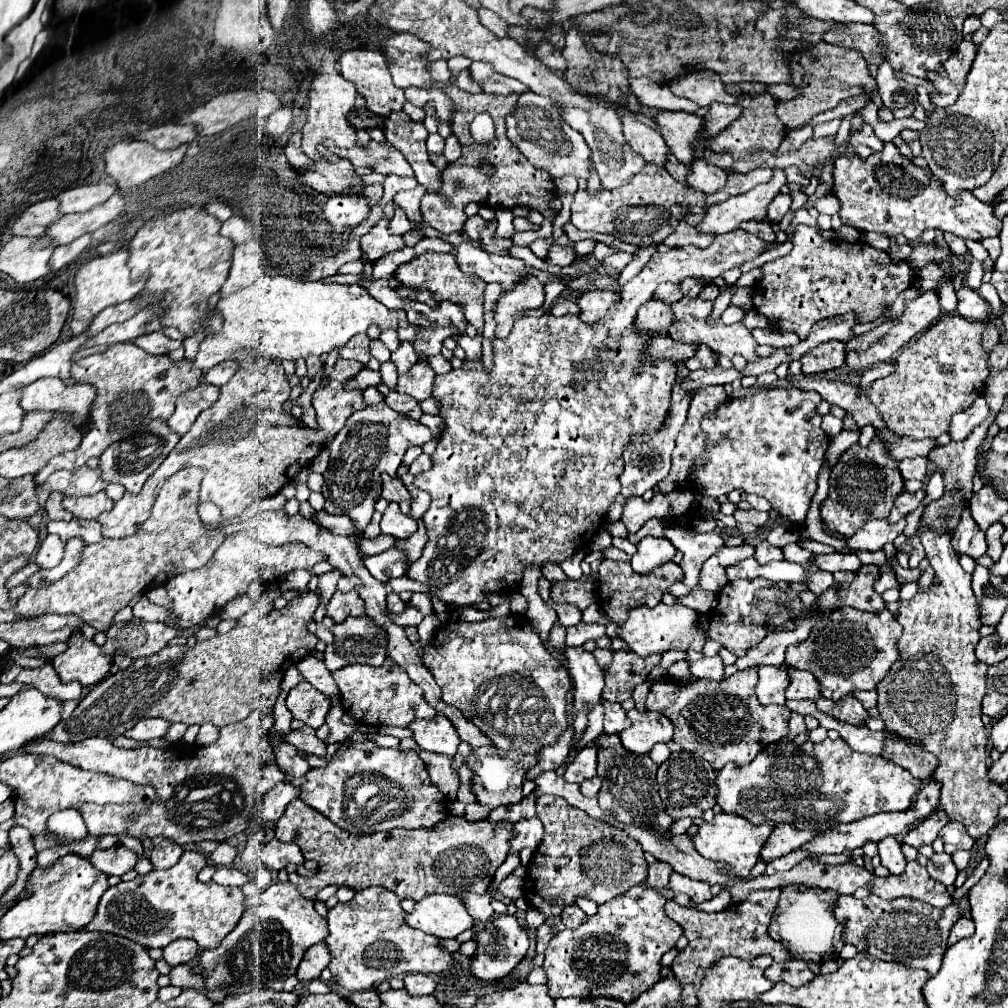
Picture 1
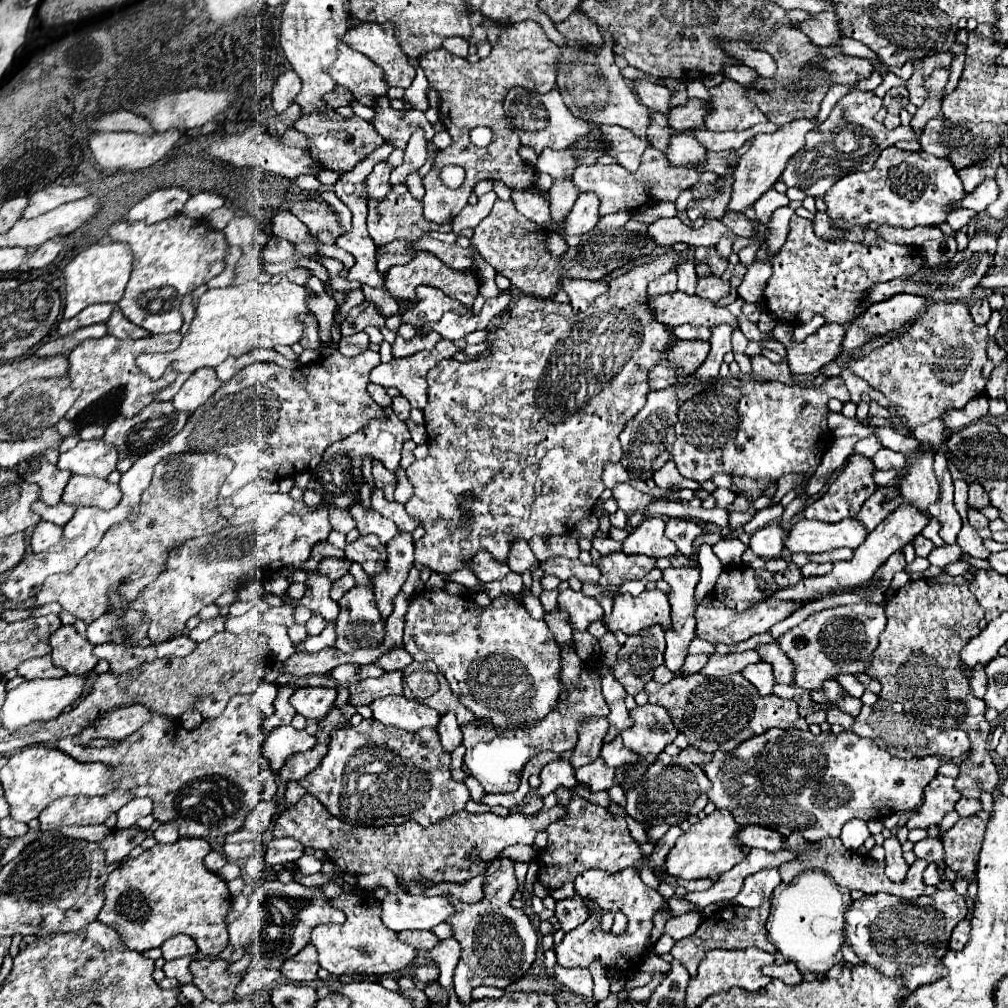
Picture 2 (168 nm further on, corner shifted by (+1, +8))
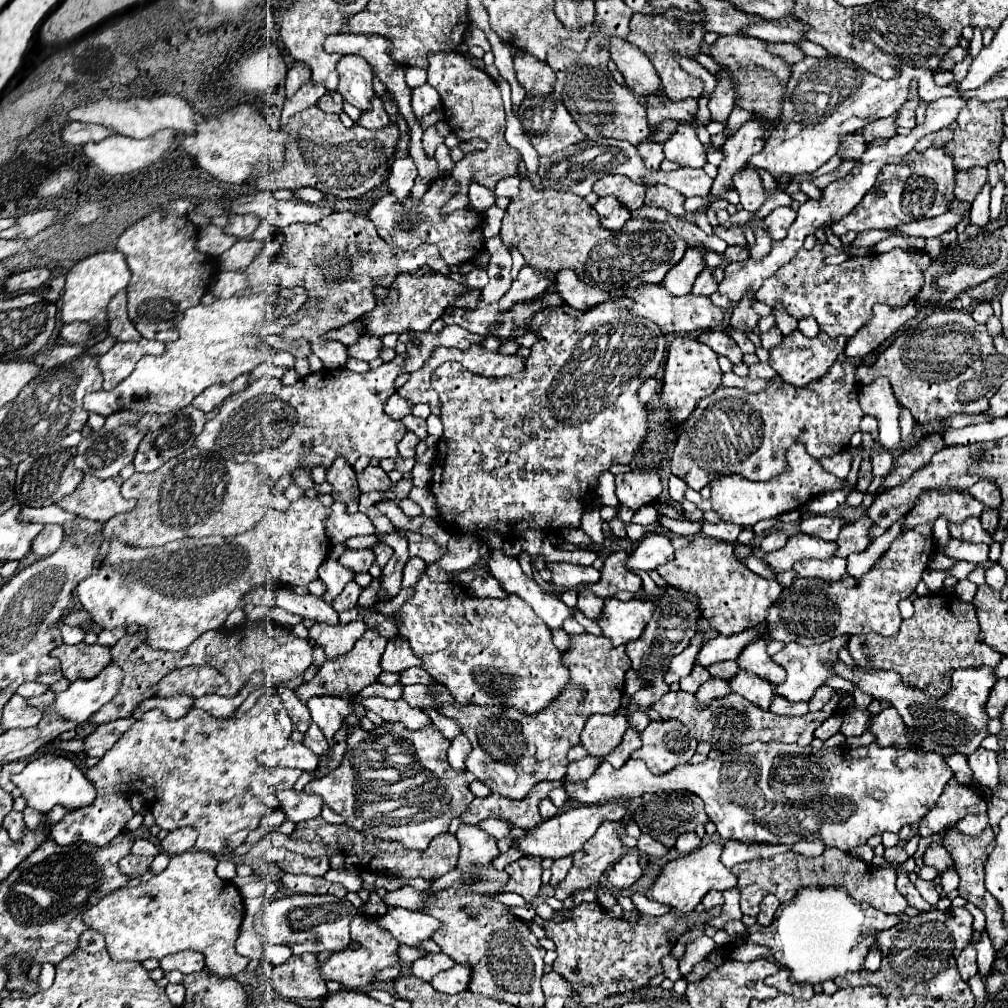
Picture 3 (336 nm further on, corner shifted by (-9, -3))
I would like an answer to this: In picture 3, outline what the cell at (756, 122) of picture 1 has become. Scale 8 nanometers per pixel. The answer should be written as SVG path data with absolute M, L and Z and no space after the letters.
M720 71L718 75L716 75L716 89L710 93L710 103L708 103L708 107L710 107L710 113L712 113L712 119L714 121L722 121L722 123L726 123L728 121L728 115L730 115L730 111L732 111L732 107L734 107L734 95L732 95L732 83L730 83L730 79L728 79L728 73L724 73L724 71Z

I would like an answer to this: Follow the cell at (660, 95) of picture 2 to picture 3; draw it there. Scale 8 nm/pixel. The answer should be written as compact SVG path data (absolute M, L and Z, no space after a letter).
M610 37L610 57L616 63L618 71L624 75L626 85L638 95L648 97L662 93L660 77L652 67L650 59L634 45L620 37Z

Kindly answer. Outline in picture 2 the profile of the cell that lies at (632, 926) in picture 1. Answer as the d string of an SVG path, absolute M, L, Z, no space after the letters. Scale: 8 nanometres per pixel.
M626 868L620 874L606 874L602 870L586 870L574 880L574 886L576 886L578 894L588 894L584 898L590 898L590 900L594 900L596 906L600 906L600 914L622 912L628 918L628 926L626 926L624 934L604 932L602 920L596 918L594 912L590 910L588 920L582 926L570 930L564 936L564 940L554 948L554 952L558 956L558 964L562 968L574 968L574 966L590 968L590 964L594 960L598 960L606 970L612 970L614 974L620 974L620 976L628 976L630 972L634 972L634 968L638 970L642 964L642 958L646 954L646 946L650 946L654 914L658 910L666 910L666 900L656 890L648 888L640 880L640 874L636 868Z

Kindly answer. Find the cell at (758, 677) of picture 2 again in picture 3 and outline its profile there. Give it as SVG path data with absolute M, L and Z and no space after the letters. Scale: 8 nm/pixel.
M740 671L734 679L730 679L730 691L738 693L740 697L744 697L760 709L768 709L770 701L774 699L772 685L748 671Z

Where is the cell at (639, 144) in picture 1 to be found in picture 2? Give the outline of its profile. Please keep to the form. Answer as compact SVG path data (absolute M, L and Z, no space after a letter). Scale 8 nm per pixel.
M604 34L604 46L600 50L586 52L578 48L562 48L556 88L560 90L574 116L596 124L620 124L622 128L632 130L638 138L648 140L646 128L650 124L650 112L646 106L640 104L636 92L620 74L620 68L614 62L612 46L612 36Z

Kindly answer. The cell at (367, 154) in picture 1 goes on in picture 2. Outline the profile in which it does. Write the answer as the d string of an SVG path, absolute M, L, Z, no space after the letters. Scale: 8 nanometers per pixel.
M332 108L328 112L312 112L312 114L302 114L300 120L296 120L294 128L302 134L308 136L310 140L310 152L314 158L322 160L322 164L330 170L340 170L348 172L352 170L362 158L366 158L374 148L382 146L384 138L374 130L374 126L362 118L352 118L344 120L340 118Z

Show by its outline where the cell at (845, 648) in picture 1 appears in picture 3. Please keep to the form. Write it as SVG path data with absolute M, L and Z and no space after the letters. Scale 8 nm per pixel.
M832 637L828 639L826 643L822 645L810 645L810 647L804 647L800 643L788 643L780 653L776 653L772 659L776 663L780 663L784 669L786 669L786 677L784 677L784 683L780 685L772 685L774 687L774 693L788 699L788 701L810 701L814 691L818 687L824 685L824 681L828 677L832 677L834 673L830 671L830 663L834 663L838 659L838 649L848 645L848 637Z

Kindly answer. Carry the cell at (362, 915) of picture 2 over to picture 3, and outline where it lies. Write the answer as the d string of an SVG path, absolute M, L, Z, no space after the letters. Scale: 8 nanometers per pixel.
M356 915L352 919L352 941L360 943L360 949L344 949L334 953L322 967L320 967L320 975L326 981L338 981L342 983L342 987L346 989L358 989L358 991L366 991L372 983L372 977L376 975L376 971L390 967L390 965L398 965L398 955L396 955L396 947L398 943L392 941L392 937L388 933L384 933L378 927L378 919L374 919L372 915Z

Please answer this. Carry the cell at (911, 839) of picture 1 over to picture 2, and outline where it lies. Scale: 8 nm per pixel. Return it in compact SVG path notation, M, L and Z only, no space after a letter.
M936 776L934 782L930 782L930 786L926 786L924 802L908 818L906 828L916 830L916 828L928 828L932 824L940 824L944 814L952 812L958 800L960 800L960 794L954 788L954 778Z

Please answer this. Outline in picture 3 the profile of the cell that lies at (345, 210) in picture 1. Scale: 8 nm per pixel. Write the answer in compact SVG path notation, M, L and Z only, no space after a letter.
M404 157L404 159L396 159L392 165L392 175L388 179L388 187L390 193L396 195L398 199L404 199L410 195L410 189L414 185L418 171L416 165L412 161L412 157Z

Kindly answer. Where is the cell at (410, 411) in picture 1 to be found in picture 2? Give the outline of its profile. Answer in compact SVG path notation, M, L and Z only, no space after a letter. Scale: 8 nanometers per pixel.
M400 394L392 398L392 410L400 420L408 420L408 412L410 412L410 402Z

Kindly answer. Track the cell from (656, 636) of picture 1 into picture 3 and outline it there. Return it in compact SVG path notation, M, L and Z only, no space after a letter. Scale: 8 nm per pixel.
M606 599L604 617L596 619L596 623L600 625L604 637L610 639L612 647L618 647L640 637L652 617L652 609L654 605L650 601L632 599L624 603L618 599Z

